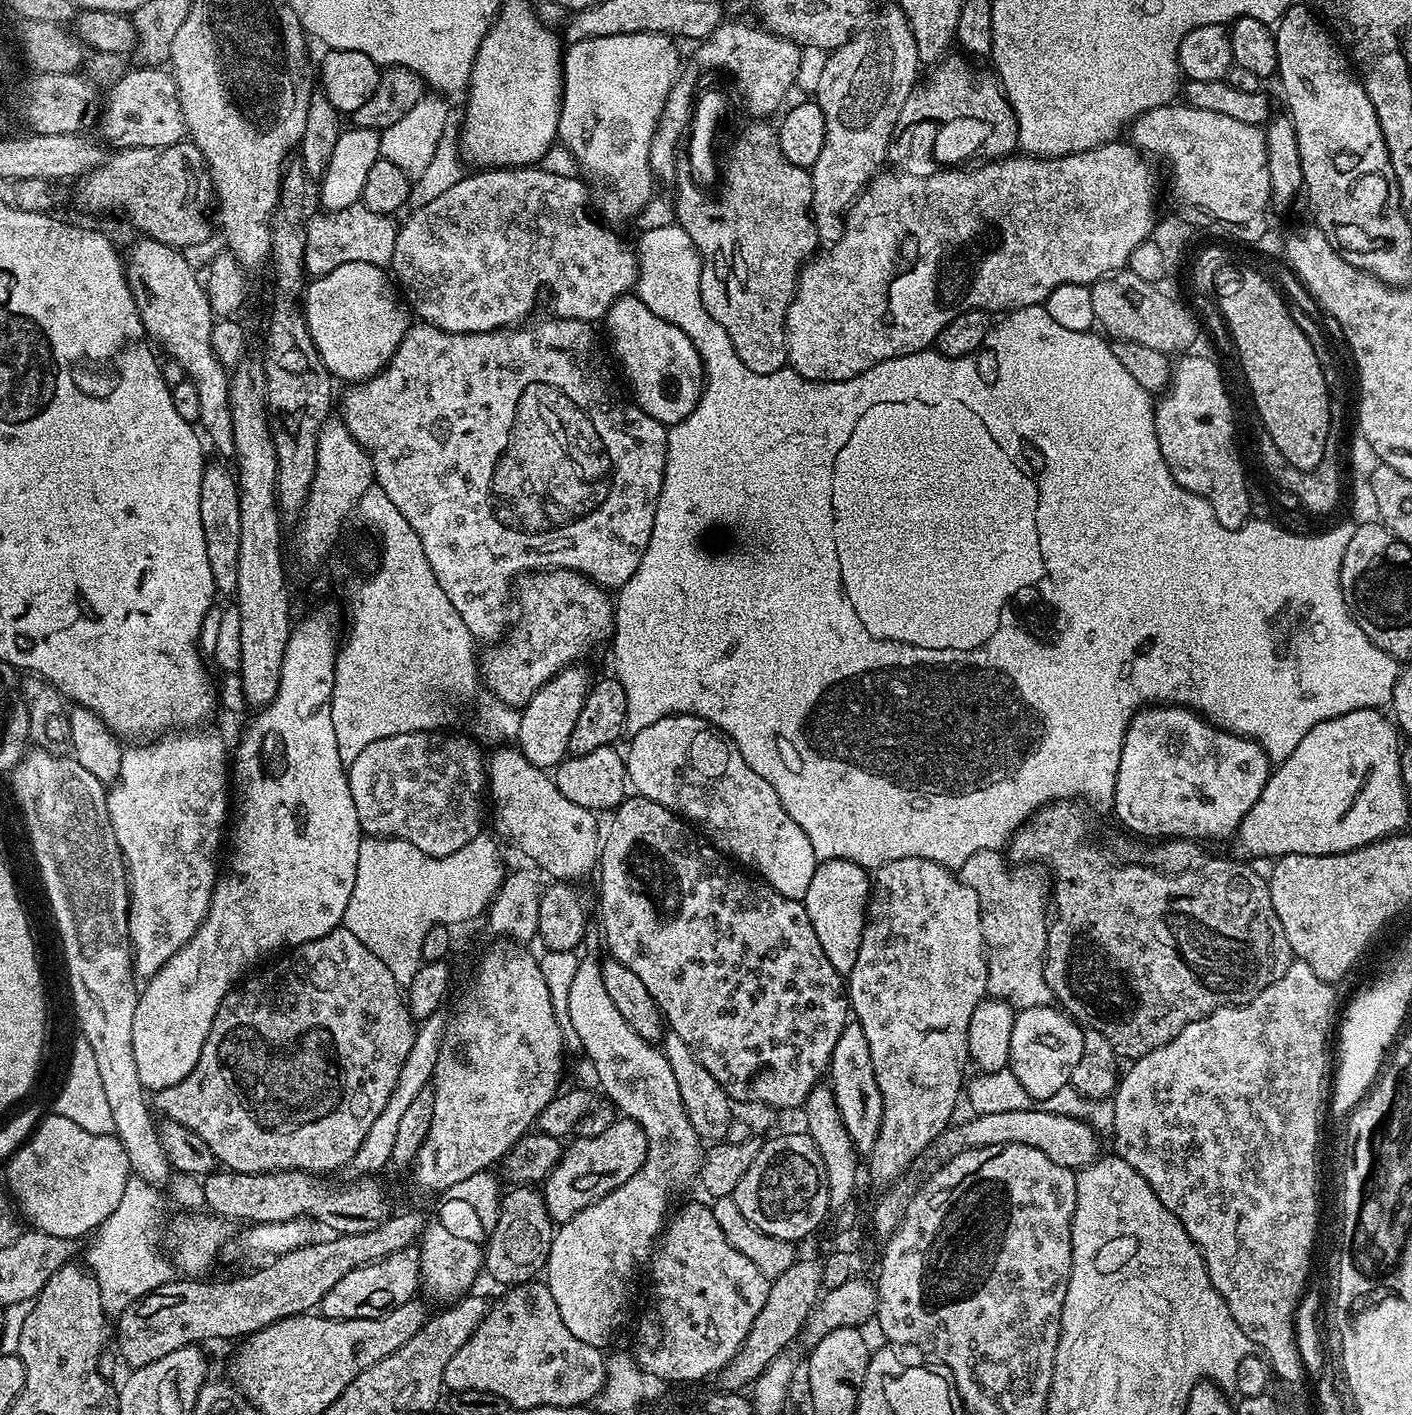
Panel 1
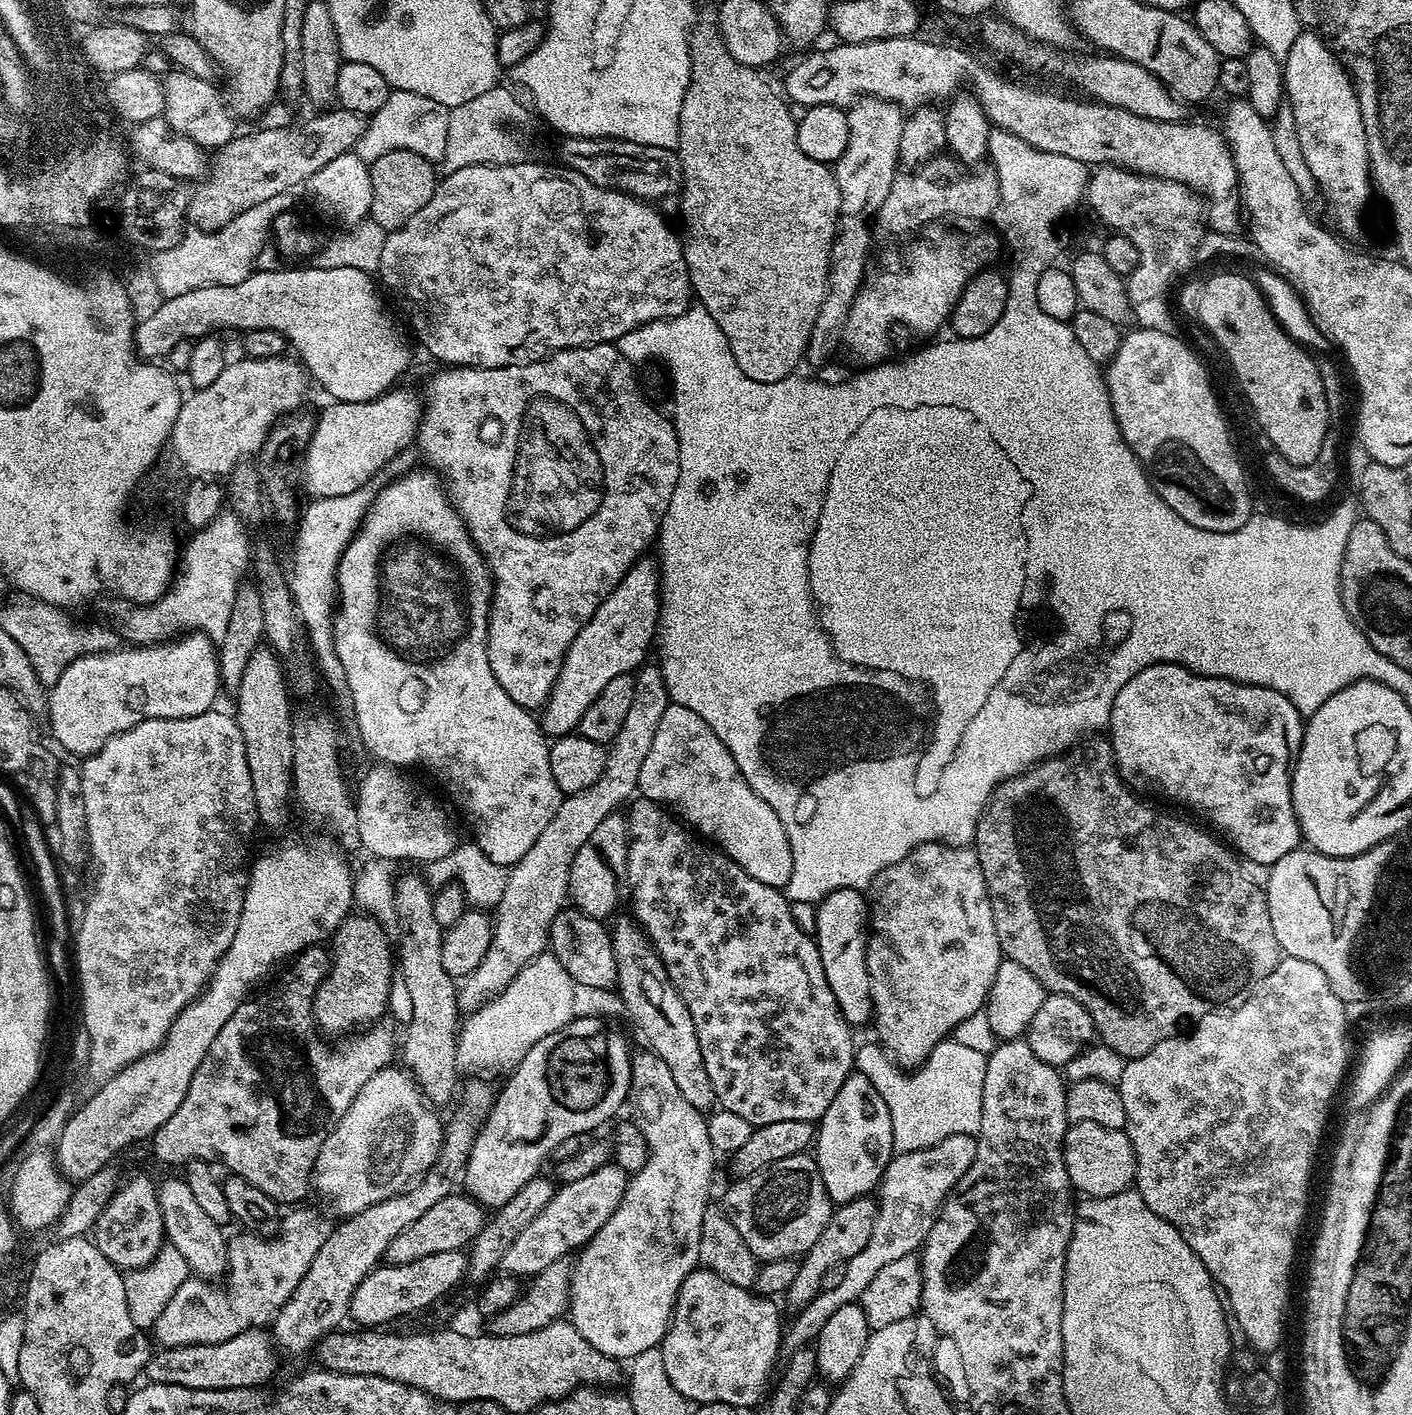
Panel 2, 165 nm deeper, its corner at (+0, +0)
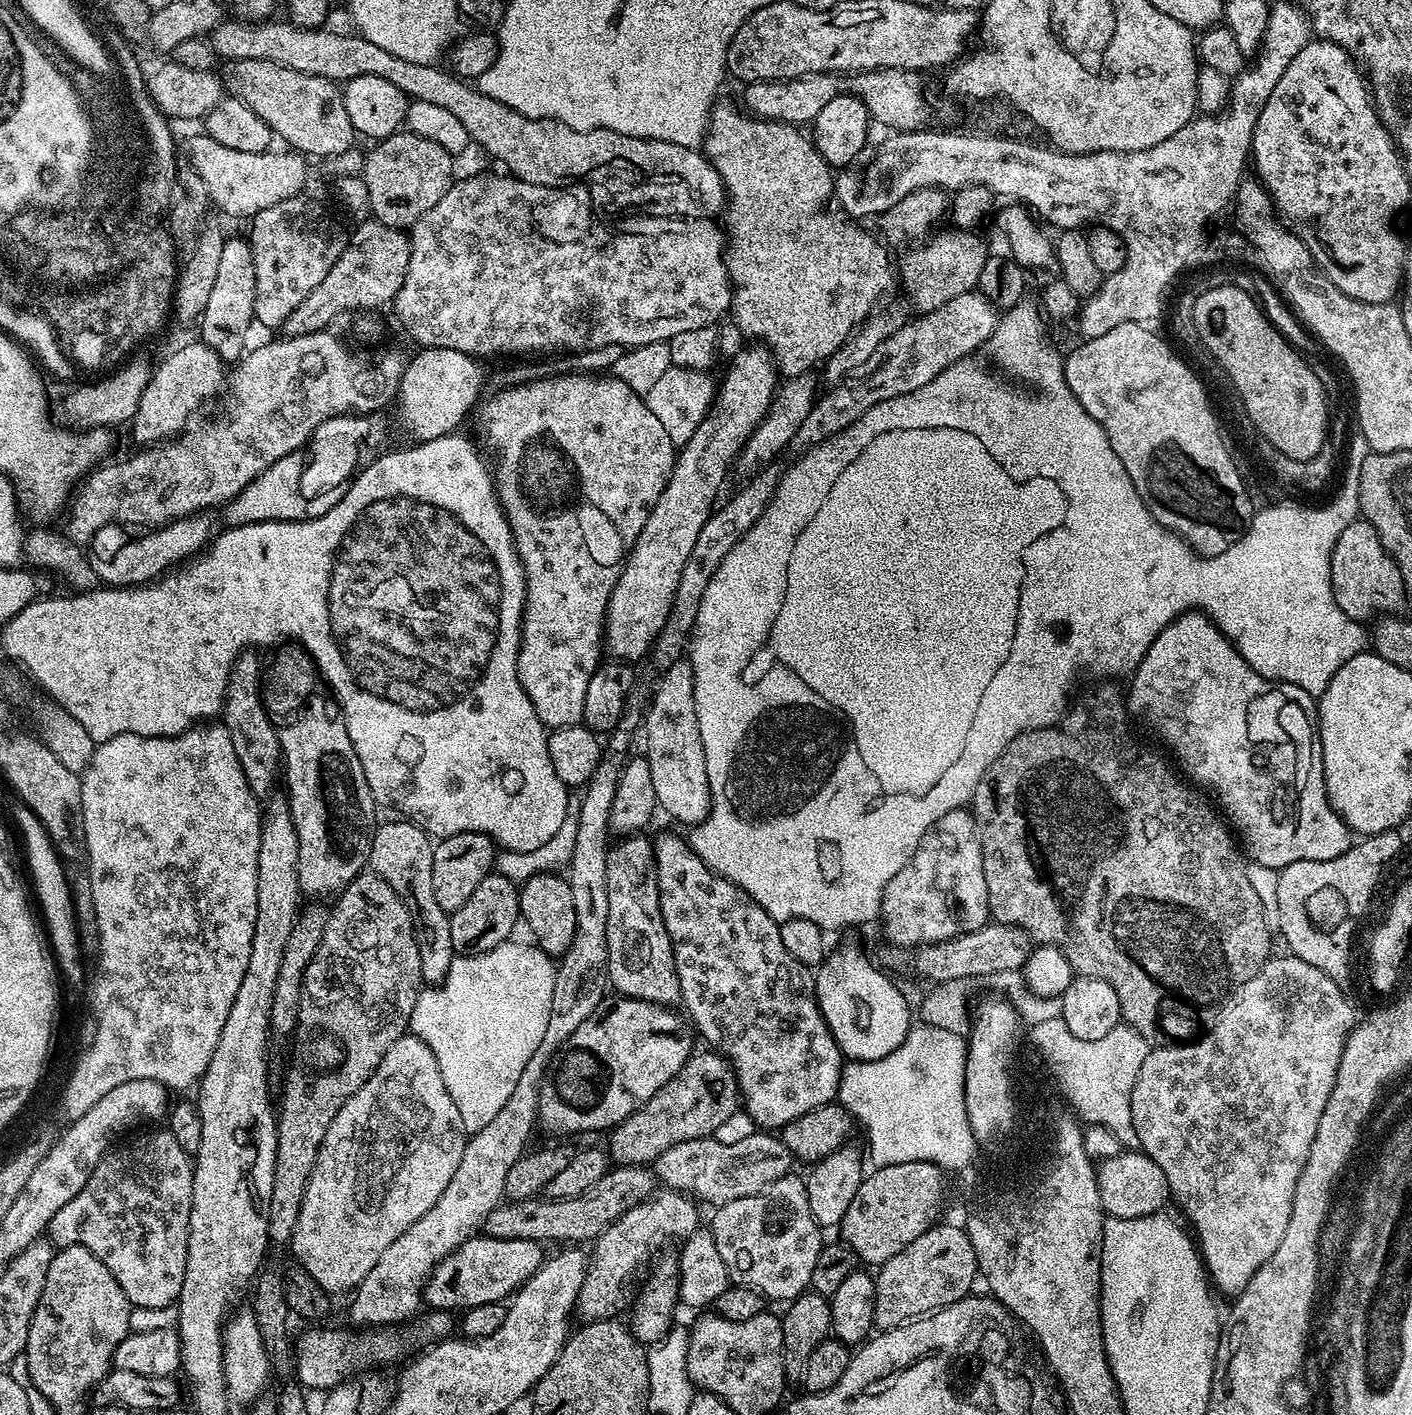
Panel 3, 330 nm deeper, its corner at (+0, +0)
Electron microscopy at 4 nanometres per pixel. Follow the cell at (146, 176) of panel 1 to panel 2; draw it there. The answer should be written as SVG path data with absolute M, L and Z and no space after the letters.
M337 107L321 111L297 128L264 128L261 132L236 135L226 146L211 153L206 175L195 185L196 193L192 192L187 201L187 219L204 233L218 231L235 215L266 198L307 185L311 176L328 162L351 153L367 125L367 119L357 112Z

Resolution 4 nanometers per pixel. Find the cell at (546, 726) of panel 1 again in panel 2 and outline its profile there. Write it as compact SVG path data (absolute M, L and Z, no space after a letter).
M641 558L632 565L632 569L618 582L618 586L594 610L590 622L578 630L578 638L570 644L566 658L562 662L562 670L550 690L550 698L542 709L542 727L549 737L566 736L575 733L580 726L582 714L602 694L602 690L613 678L635 673L649 659L648 651L653 651L654 641L660 626L660 569L655 559Z

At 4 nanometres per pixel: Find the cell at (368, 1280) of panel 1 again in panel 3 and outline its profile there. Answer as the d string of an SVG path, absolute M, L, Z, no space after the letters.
M487 1234L472 1236L434 1266L424 1288L423 1303L432 1310L467 1310L507 1301L544 1263L546 1252L540 1248L543 1247L535 1240L494 1238Z

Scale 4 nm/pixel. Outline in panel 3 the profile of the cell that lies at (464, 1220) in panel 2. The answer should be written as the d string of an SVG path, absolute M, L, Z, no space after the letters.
M622 1164L613 1167L604 1177L594 1185L590 1186L588 1192L578 1194L577 1197L562 1198L561 1200L552 1200L549 1198L533 1198L530 1200L508 1200L501 1202L487 1216L482 1224L483 1231L494 1238L518 1238L519 1240L535 1240L545 1242L544 1240L557 1240L560 1246L580 1246L587 1242L595 1241L597 1236L609 1228L626 1210L638 1206L646 1199L657 1187L658 1181L654 1175L653 1169L648 1166L638 1164Z

